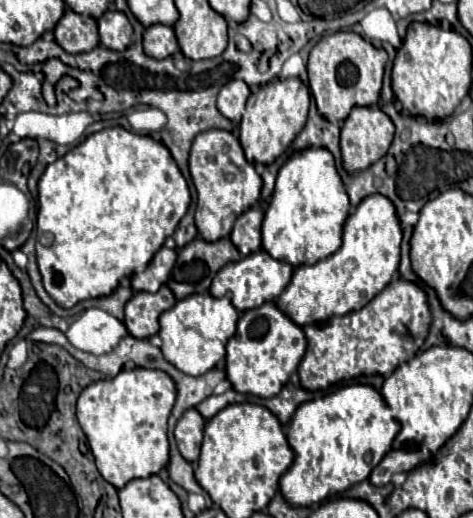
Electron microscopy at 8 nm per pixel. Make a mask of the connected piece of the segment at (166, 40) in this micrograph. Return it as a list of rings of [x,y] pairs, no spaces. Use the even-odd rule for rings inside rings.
[[[148,26],[144,32],[144,52],[152,58],[168,58],[174,52],[178,52],[178,42],[172,26]]]

